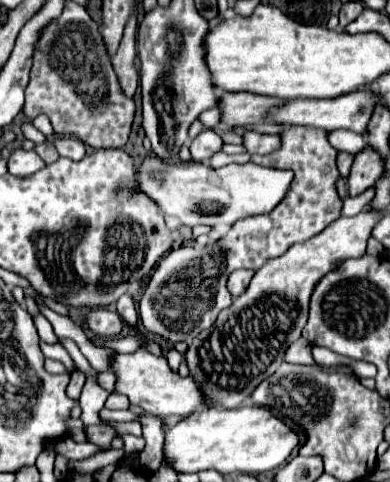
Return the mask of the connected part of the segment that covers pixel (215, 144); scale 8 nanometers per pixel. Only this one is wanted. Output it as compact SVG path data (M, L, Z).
M203 130L189 146L193 160L209 160L215 152L219 152L223 146L223 140L213 130Z

